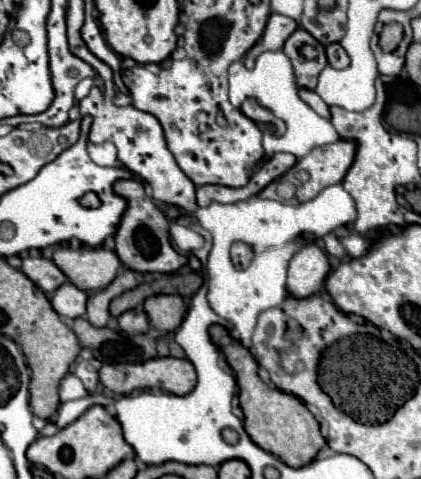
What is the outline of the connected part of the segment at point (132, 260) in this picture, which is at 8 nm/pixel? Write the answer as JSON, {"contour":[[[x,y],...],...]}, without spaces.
{"contour":[[[117,180],[113,184],[113,192],[127,200],[125,210],[125,222],[121,218],[117,234],[115,234],[115,250],[121,262],[129,270],[137,272],[175,272],[183,264],[187,264],[187,258],[177,254],[169,240],[169,222],[165,214],[153,204],[153,200],[145,194],[145,188],[139,180]]]}

